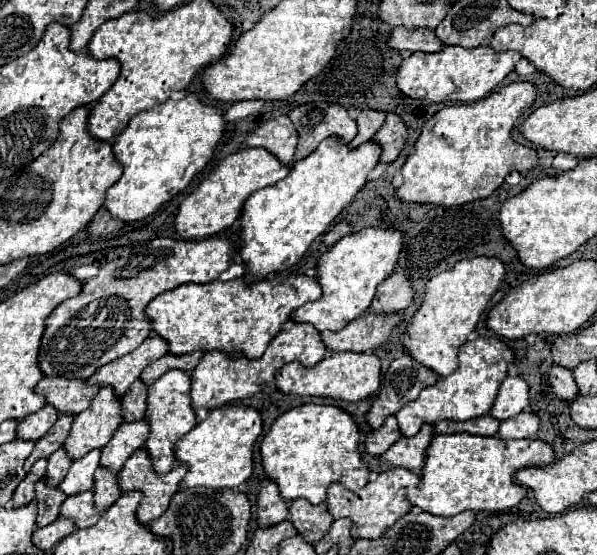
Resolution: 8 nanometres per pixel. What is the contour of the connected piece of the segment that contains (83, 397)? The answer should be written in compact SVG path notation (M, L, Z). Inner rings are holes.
M42 378L34 392L44 396L58 414L80 414L90 406L92 396L98 392L98 386L88 386L84 380L66 380L66 378Z

